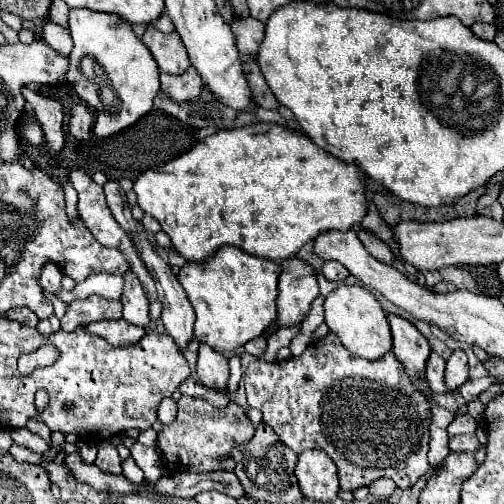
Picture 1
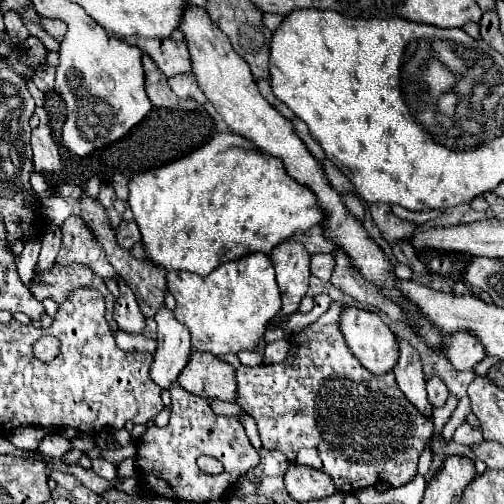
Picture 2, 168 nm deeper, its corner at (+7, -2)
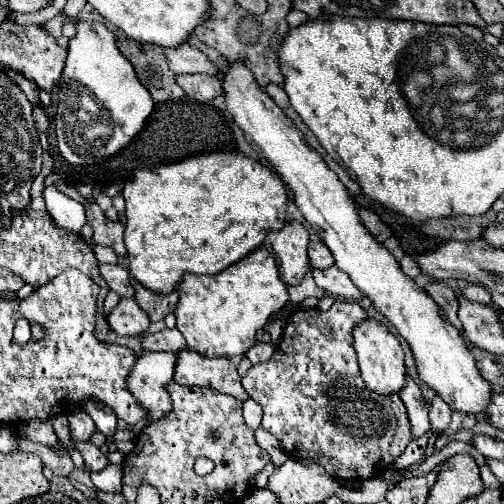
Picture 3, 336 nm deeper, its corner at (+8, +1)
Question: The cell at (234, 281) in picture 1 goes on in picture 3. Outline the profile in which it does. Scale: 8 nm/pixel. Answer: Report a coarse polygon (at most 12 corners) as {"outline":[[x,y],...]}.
{"outline":[[256,248],[184,274],[176,328],[204,356],[244,356],[286,302]]}

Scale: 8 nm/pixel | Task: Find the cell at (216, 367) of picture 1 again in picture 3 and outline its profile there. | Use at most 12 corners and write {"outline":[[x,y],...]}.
{"outline":[[182,350],[174,382],[248,400],[230,358]]}

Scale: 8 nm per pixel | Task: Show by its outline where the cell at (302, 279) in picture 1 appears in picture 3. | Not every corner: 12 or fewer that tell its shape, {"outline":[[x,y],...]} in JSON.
{"outline":[[290,220],[266,242],[280,280],[300,284],[310,270],[308,230]]}

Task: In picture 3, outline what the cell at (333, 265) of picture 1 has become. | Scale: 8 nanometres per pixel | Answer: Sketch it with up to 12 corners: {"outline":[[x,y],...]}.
{"outline":[[310,242],[308,258],[316,270],[334,264],[332,252],[322,242]]}

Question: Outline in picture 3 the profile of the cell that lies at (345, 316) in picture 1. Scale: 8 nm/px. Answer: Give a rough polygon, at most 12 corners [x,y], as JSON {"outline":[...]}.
{"outline":[[372,316],[354,326],[362,380],[400,392],[406,368],[398,338]]}

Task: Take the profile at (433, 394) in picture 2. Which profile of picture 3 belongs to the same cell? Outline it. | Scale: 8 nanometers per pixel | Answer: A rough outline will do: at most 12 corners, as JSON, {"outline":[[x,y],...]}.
{"outline":[[440,396],[430,402],[432,428],[446,430],[452,416]]}

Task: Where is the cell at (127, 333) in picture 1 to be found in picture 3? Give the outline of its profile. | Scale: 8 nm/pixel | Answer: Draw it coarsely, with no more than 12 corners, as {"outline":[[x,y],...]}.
{"outline":[[176,328],[138,336],[142,350],[180,352],[184,336]]}

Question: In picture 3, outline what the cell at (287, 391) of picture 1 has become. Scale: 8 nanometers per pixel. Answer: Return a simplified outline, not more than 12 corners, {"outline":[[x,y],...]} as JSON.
{"outline":[[352,300],[300,308],[242,378],[290,458],[346,484],[408,442],[360,378]]}

